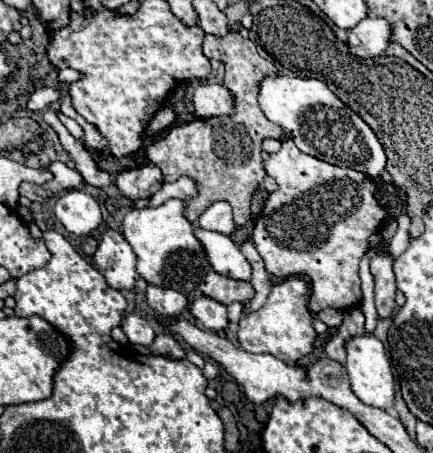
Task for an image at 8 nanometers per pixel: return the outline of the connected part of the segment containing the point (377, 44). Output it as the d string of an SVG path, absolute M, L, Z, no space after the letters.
M369 15L357 27L349 31L349 49L357 57L377 57L383 55L391 43L393 27L387 19Z

